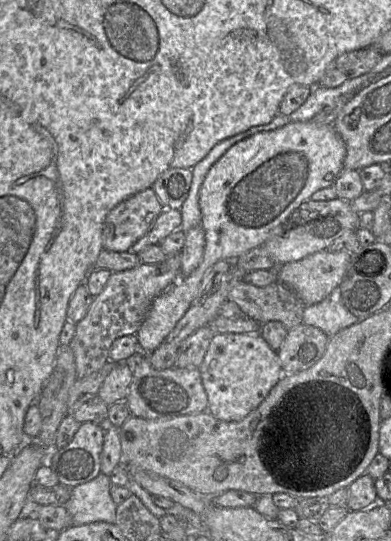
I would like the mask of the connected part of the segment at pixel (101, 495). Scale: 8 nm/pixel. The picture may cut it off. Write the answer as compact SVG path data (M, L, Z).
M100 472L94 479L72 488L70 499L64 505L71 515L72 525L115 524L117 505L110 494L111 485L109 476Z

